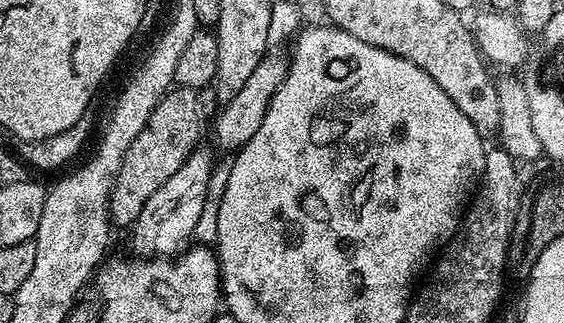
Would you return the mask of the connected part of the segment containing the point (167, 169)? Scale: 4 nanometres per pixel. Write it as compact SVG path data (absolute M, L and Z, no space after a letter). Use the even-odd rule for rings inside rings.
M176 86L164 95L163 100L149 113L149 121L129 145L125 157L121 161L121 169L111 186L111 197L107 201L109 218L116 228L130 228L137 221L141 209L145 209L145 201L185 165L185 161L200 146L197 97L190 87Z

